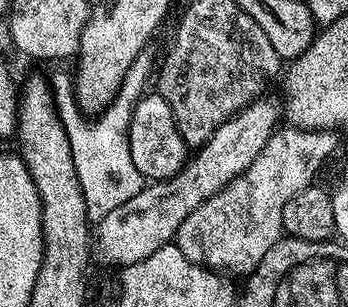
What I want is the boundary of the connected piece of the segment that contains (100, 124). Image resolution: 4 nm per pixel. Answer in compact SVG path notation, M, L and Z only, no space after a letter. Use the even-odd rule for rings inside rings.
M143 51L135 59L128 73L124 75L123 83L110 104L93 119L87 119L74 100L74 86L71 78L62 73L52 77L52 92L58 118L66 128L68 143L72 147L72 163L76 167L76 175L80 179L80 187L86 204L86 215L91 222L101 221L108 211L120 207L120 203L128 203L132 195L142 190L144 179L140 171L136 171L136 163L132 163L132 151L128 147L128 131L132 111L136 103L147 92L146 80L151 80L152 70L156 65L156 57L150 51Z

